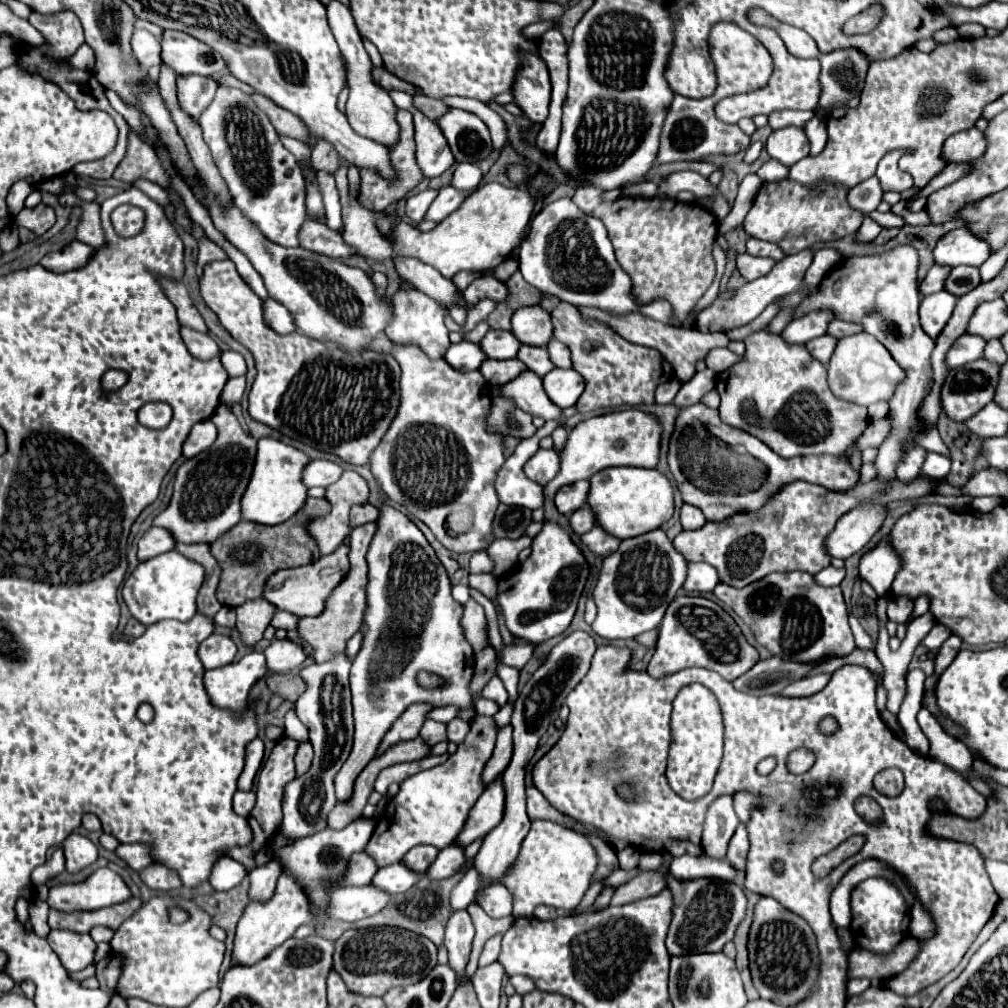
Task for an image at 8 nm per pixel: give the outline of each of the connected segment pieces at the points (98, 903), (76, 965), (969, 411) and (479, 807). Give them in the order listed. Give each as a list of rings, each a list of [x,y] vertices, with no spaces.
[[[109,868],[95,870],[83,882],[67,882],[51,886],[47,904],[61,912],[97,910],[131,898],[127,884]]]
[[[51,930],[47,942],[69,972],[79,972],[95,960],[97,944],[89,934],[75,934],[73,930]]]
[[[983,358],[969,362],[957,370],[949,370],[941,402],[943,412],[953,422],[965,422],[993,400],[999,380],[999,366]]]
[[[499,778],[489,788],[485,788],[485,792],[479,796],[479,800],[475,802],[475,806],[469,812],[469,818],[467,818],[463,830],[459,832],[459,836],[453,844],[459,844],[465,848],[471,842],[475,842],[477,838],[487,836],[489,830],[501,822],[503,804],[505,804],[505,794],[503,794],[501,778]]]

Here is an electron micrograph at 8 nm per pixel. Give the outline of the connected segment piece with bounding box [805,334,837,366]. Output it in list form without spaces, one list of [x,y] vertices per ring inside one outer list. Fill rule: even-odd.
[[[825,334],[825,336],[819,336],[815,340],[809,340],[805,346],[807,346],[807,350],[811,352],[813,358],[817,358],[821,364],[827,366],[829,358],[831,358],[831,354],[835,350],[835,344],[837,344],[837,340]]]

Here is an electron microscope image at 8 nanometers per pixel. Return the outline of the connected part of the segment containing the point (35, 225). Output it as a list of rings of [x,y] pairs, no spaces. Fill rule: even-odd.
[[[41,202],[35,208],[23,208],[19,216],[15,216],[15,222],[29,228],[35,236],[41,236],[55,224],[55,212],[51,206]]]

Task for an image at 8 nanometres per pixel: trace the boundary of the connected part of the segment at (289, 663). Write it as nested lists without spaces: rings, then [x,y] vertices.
[[[273,640],[263,652],[267,658],[267,668],[271,672],[291,672],[305,662],[305,652],[289,640]]]

